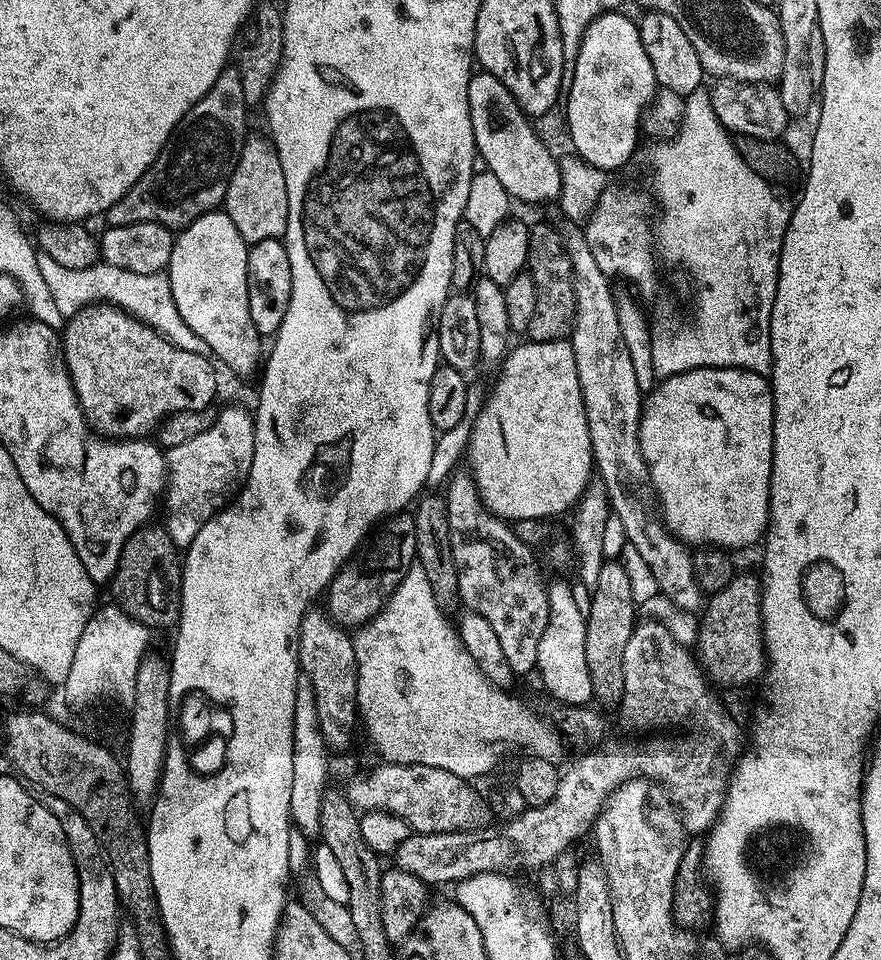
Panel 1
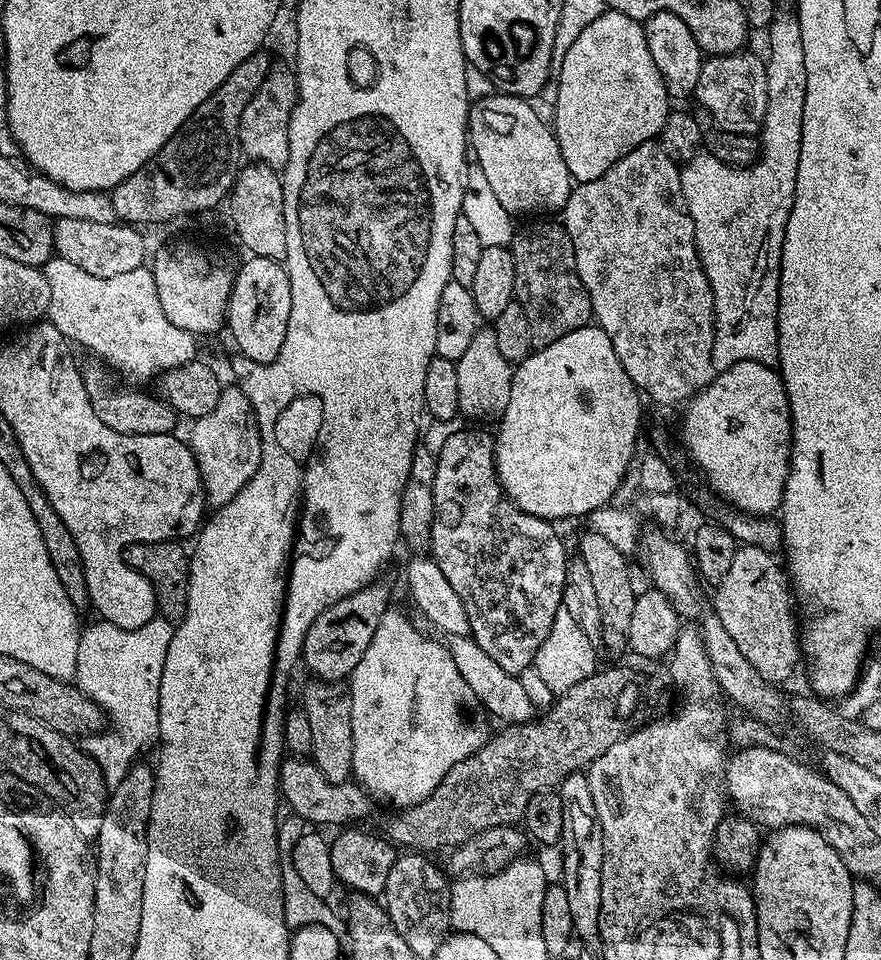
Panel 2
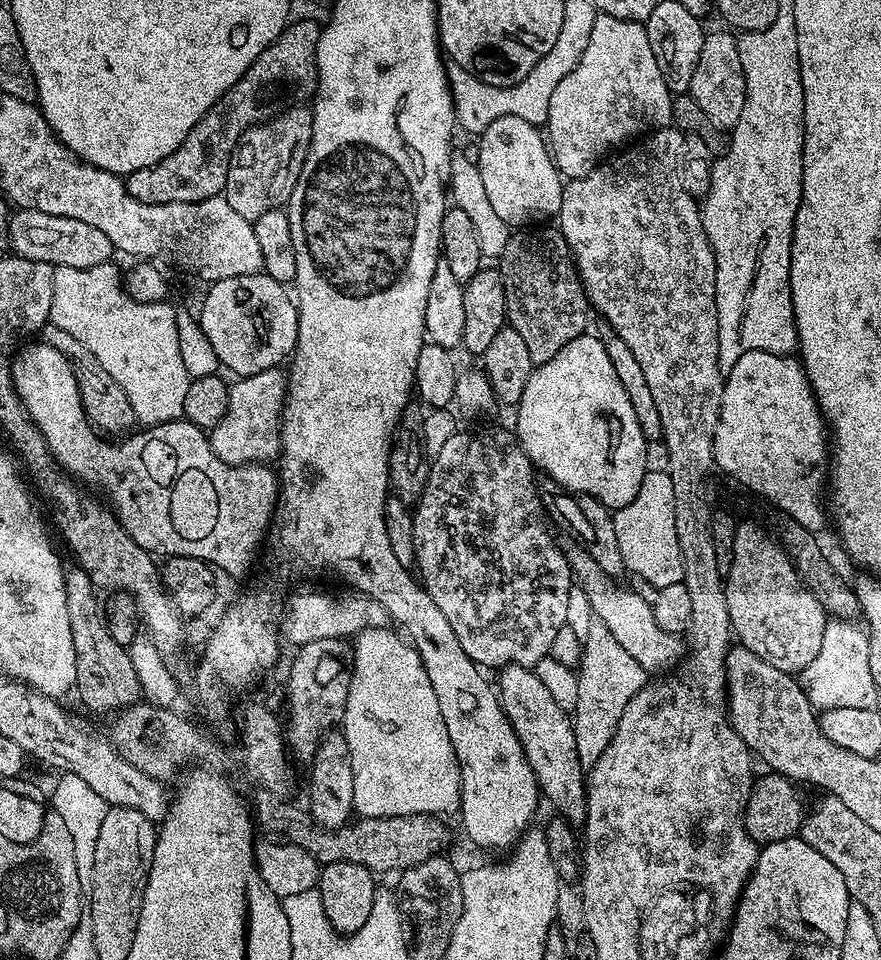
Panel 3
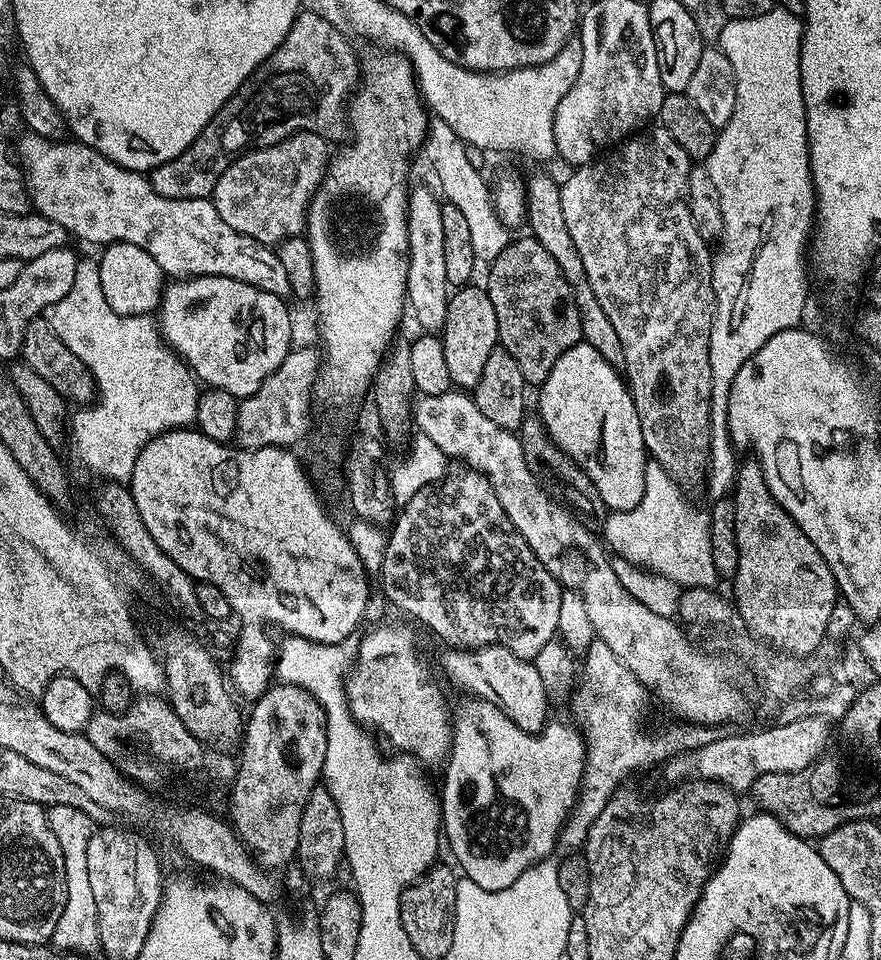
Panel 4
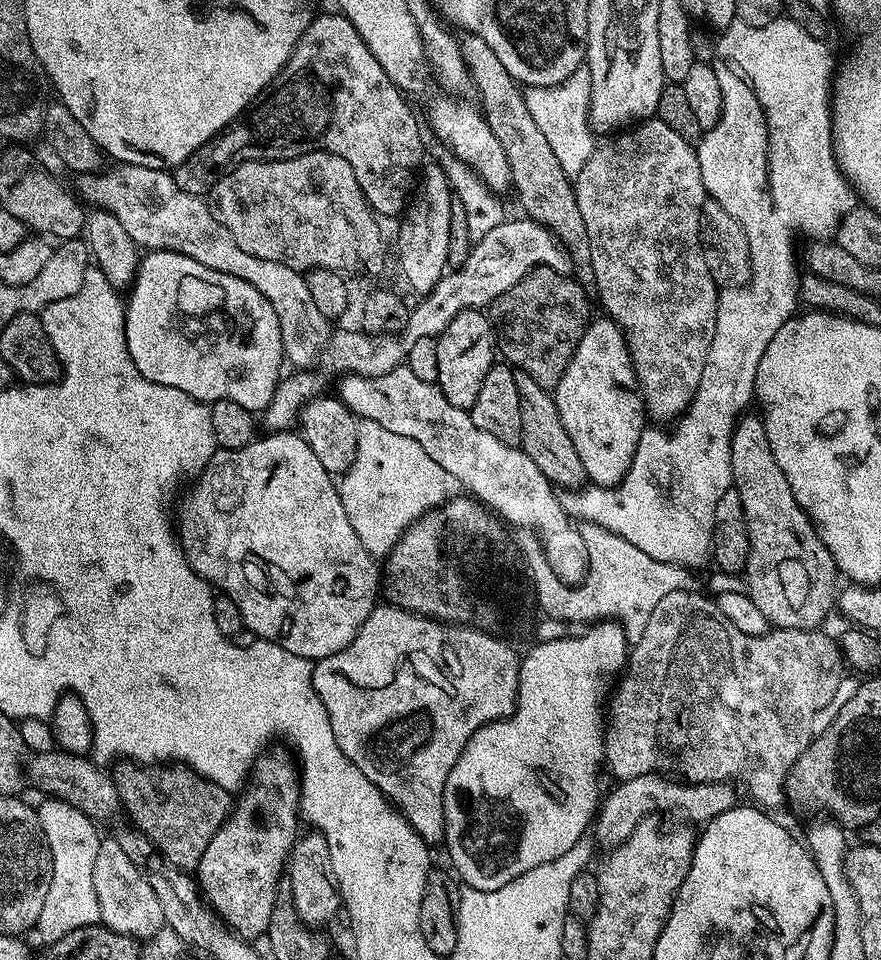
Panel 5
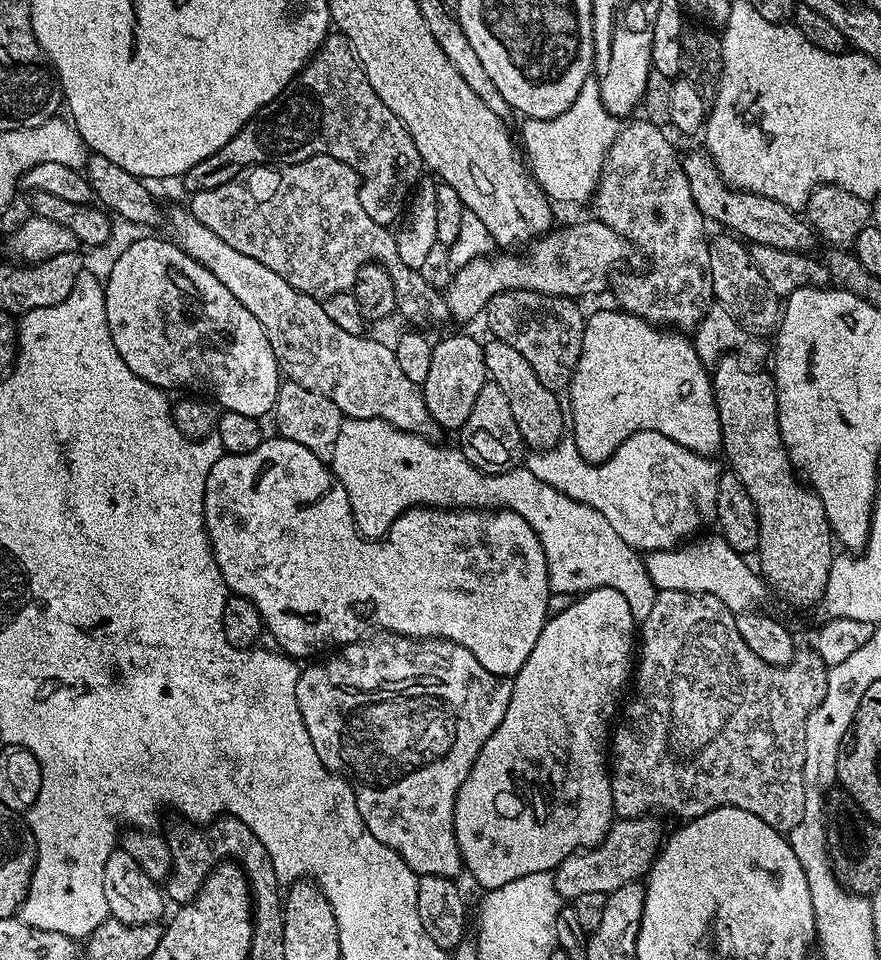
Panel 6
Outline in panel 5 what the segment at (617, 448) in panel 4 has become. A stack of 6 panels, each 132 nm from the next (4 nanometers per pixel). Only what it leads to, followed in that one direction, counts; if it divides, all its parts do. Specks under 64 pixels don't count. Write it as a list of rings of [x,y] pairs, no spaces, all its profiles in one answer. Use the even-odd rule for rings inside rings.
[[[593,319],[589,323],[554,390],[554,395],[558,414],[562,418],[562,426],[566,426],[566,434],[570,434],[570,442],[574,442],[574,450],[578,450],[582,466],[586,466],[588,480],[602,488],[614,488],[624,479],[634,458],[638,438],[646,424],[646,413],[642,407],[640,393],[637,391],[636,371],[628,353],[624,332],[615,320],[603,319]]]

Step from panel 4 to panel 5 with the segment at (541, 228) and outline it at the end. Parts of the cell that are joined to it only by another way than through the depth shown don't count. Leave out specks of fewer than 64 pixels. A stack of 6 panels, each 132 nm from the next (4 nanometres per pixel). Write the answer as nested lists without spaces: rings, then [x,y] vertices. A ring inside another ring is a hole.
[[[461,31],[458,41],[471,87],[480,91],[478,107],[490,130],[494,130],[494,138],[498,138],[502,150],[506,150],[512,188],[524,207],[523,215],[546,226],[560,239],[568,251],[575,279],[585,286],[595,285],[594,266],[590,262],[590,238],[586,235],[586,222],[582,222],[582,210],[578,210],[573,177],[558,166],[558,158],[554,158],[550,142],[546,142],[542,130],[538,130],[538,122],[534,122],[530,114],[530,106],[526,106],[521,85],[508,73],[506,66],[498,62],[498,54],[494,54],[494,50],[490,50],[490,46],[486,46],[486,42],[473,32]]]

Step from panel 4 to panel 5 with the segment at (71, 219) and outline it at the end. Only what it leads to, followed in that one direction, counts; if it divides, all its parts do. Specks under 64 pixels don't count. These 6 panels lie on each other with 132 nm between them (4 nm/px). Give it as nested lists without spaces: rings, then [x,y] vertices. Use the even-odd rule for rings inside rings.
[[[121,163],[115,167],[113,172],[101,170],[77,179],[80,181],[75,191],[85,205],[104,208],[118,218],[140,250],[186,254],[186,258],[194,258],[194,262],[202,262],[202,266],[210,270],[250,282],[250,286],[254,286],[254,290],[262,293],[274,306],[274,314],[278,314],[285,361],[293,364],[293,369],[308,370],[315,360],[321,359],[330,339],[330,322],[318,311],[318,306],[314,306],[314,298],[310,298],[310,290],[301,273],[290,266],[246,254],[230,230],[218,222],[215,211],[209,205],[207,208],[201,197],[186,194],[186,190],[179,188],[171,171]]]

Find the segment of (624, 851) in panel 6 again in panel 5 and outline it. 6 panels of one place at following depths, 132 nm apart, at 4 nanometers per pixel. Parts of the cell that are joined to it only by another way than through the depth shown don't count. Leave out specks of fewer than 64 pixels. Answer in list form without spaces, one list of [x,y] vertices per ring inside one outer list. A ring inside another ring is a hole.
[[[664,774],[639,776],[619,781],[612,793],[603,797],[594,821],[594,840],[597,845],[605,844],[605,849],[616,848],[645,820],[655,817],[655,812],[681,812],[685,821],[703,826],[718,814],[730,810],[737,803],[732,793],[733,785],[728,782],[719,784],[689,784]]]

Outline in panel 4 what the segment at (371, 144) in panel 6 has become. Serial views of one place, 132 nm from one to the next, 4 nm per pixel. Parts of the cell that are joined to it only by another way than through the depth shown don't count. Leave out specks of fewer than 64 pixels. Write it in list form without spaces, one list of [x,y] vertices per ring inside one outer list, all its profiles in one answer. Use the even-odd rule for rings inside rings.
[[[307,10],[299,12],[294,26],[290,26],[290,34],[286,34],[278,50],[274,50],[263,66],[228,99],[226,106],[214,114],[192,145],[178,154],[178,158],[152,169],[150,179],[154,190],[162,194],[162,198],[203,200],[211,197],[218,178],[222,178],[236,157],[253,148],[274,146],[296,132],[313,132],[329,142],[335,142],[343,132],[345,135],[346,109],[362,80],[362,60],[356,57],[351,42],[344,35],[341,29],[330,26],[326,18],[318,18],[318,14]]]

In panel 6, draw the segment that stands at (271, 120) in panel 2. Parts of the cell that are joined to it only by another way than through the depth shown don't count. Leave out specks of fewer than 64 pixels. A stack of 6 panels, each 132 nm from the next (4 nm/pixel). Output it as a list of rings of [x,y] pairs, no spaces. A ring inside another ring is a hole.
[[[315,156],[297,164],[257,164],[255,168],[244,168],[237,176],[230,178],[214,190],[191,193],[190,211],[202,226],[208,226],[229,246],[234,246],[242,254],[262,262],[269,270],[274,270],[278,278],[286,278],[294,290],[318,301],[325,301],[339,292],[351,292],[356,284],[358,270],[367,264],[380,264],[394,282],[396,310],[402,317],[413,320],[420,326],[423,320],[440,320],[449,315],[448,301],[432,289],[432,284],[419,268],[406,266],[398,255],[395,235],[385,225],[374,222],[366,210],[362,210],[360,179],[355,170],[338,162],[338,158]]]

